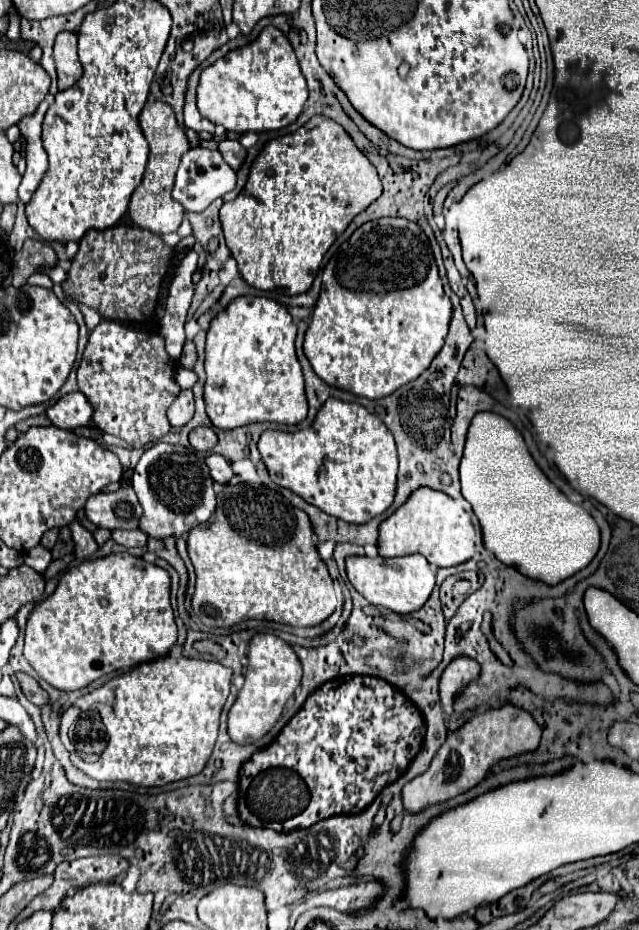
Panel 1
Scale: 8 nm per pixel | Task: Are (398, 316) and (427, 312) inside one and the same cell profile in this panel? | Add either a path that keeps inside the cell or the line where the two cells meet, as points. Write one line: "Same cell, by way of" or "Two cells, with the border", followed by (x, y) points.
Same cell, by way of (410, 308)

